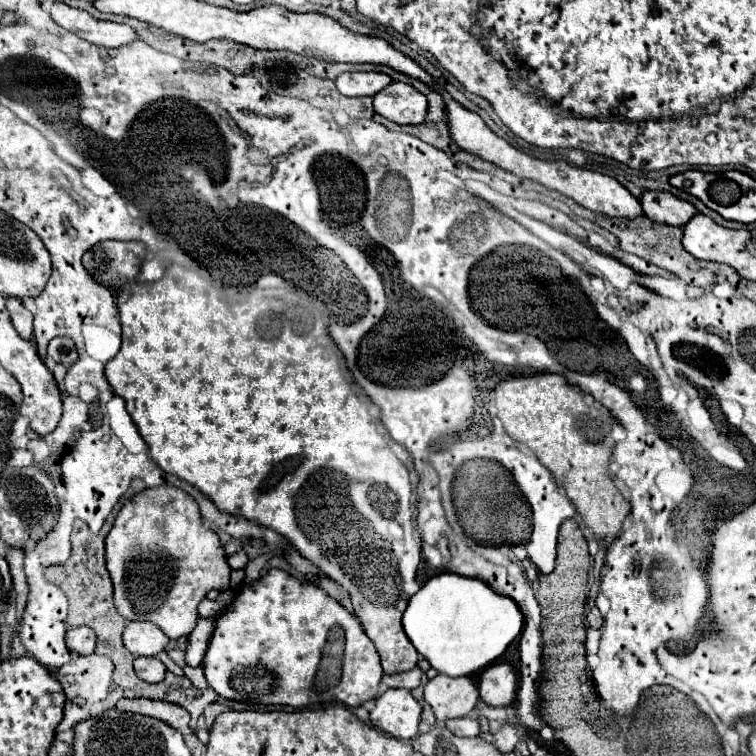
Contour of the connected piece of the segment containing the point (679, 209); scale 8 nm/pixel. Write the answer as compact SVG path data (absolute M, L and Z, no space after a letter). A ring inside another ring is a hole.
M644 190L640 198L644 216L648 216L654 222L670 224L670 226L684 226L694 214L696 208L670 192L658 192L658 190Z

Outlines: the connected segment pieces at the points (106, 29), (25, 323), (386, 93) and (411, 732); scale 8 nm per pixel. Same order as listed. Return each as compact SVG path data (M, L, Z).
M60 2L52 6L50 14L58 26L62 26L68 32L74 32L76 36L88 40L90 44L100 44L100 46L106 44L110 48L118 48L118 46L130 44L136 38L134 30L126 24L96 20L88 12L70 8Z
M6 298L6 308L10 312L10 318L12 318L12 324L14 324L16 332L24 340L30 340L32 338L32 314L16 298Z
M390 82L374 96L374 110L396 124L422 124L428 100L410 84Z
M390 688L376 698L376 706L370 712L374 726L392 738L410 740L418 734L422 706L410 690Z

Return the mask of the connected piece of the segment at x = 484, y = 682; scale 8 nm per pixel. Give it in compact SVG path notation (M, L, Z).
M494 664L484 670L480 680L480 698L488 706L512 706L516 700L516 670L510 664Z

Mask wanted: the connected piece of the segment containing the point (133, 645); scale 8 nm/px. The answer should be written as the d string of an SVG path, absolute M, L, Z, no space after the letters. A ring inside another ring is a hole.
M128 622L124 630L124 646L134 656L156 656L168 642L170 638L150 622Z

